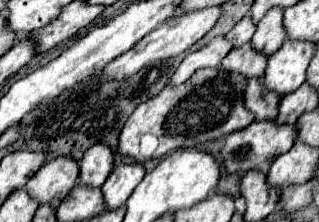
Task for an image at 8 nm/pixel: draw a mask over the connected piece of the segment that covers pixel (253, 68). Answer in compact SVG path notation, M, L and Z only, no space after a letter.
M247 43L239 49L231 49L219 67L227 73L237 73L243 75L245 79L253 79L261 77L261 73L265 71L265 61L267 57L253 51L253 47Z

